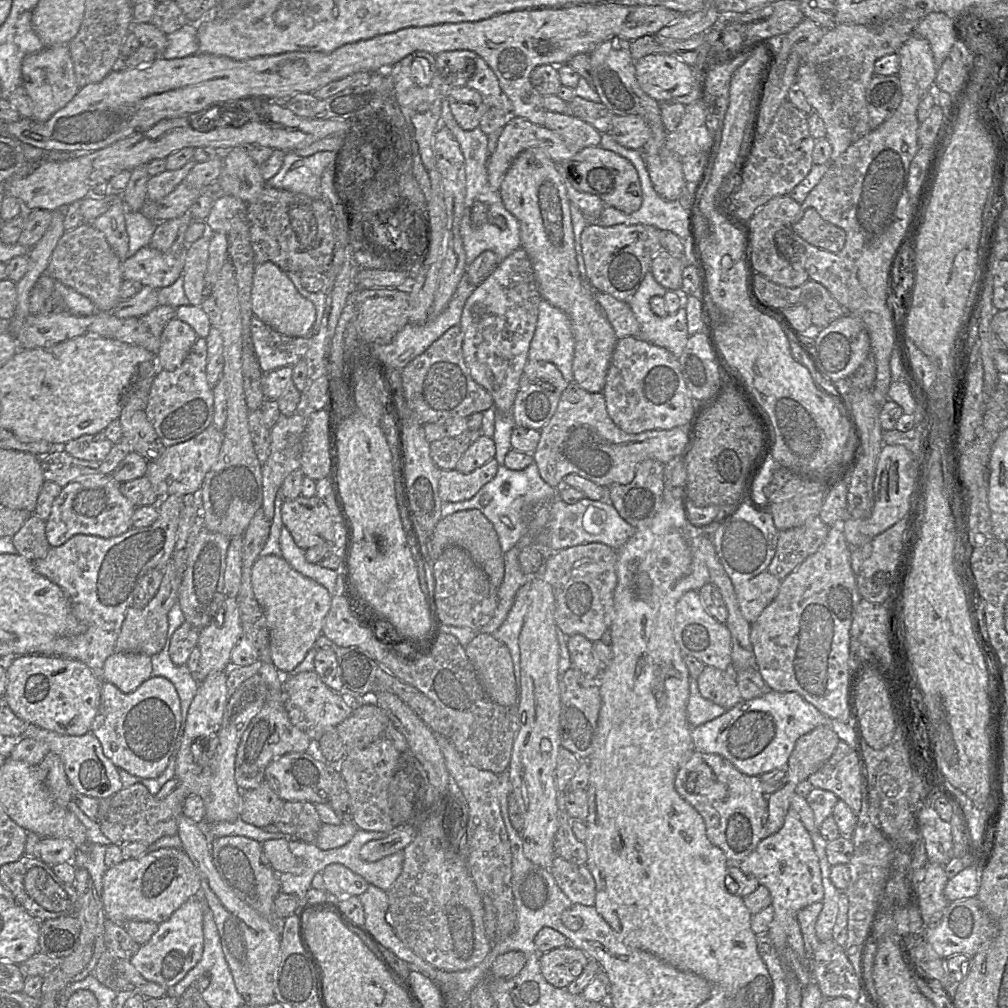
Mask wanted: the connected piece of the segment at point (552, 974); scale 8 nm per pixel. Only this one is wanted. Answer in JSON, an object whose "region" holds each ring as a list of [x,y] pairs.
{"region":[[[571,944],[545,952],[540,957],[541,972],[548,983],[567,988],[584,970],[590,958]]]}

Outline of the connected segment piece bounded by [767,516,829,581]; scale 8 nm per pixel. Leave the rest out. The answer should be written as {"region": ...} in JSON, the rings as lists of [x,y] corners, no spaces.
{"region":[[[816,516],[799,527],[778,532],[775,555],[767,572],[780,581],[815,553],[826,540],[829,526]]]}

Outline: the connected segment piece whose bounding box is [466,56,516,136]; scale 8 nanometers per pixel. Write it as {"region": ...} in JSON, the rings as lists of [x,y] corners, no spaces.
{"region":[[[476,58],[475,73],[466,85],[478,91],[482,97],[484,114],[479,128],[487,136],[504,128],[516,117],[509,98],[502,91],[495,73],[483,58]]]}

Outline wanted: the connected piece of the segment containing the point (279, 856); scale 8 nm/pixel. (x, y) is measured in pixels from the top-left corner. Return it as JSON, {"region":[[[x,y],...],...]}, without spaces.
{"region":[[[270,839],[263,842],[262,851],[276,872],[302,875],[306,870],[304,861],[292,854],[286,839]]]}

